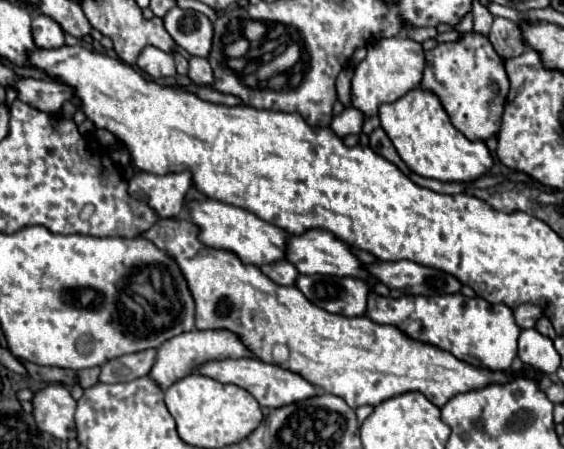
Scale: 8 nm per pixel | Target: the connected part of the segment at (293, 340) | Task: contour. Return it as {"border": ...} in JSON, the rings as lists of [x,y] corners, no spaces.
{"border":[[[160,220],[144,236],[176,258],[196,302],[198,330],[234,332],[256,358],[272,364],[276,364],[272,356],[274,346],[286,346],[288,358],[280,366],[292,372],[296,370],[320,390],[340,396],[354,410],[364,404],[378,406],[404,392],[422,392],[434,406],[442,408],[460,392],[504,384],[516,378],[514,370],[496,372],[472,366],[438,346],[406,336],[396,326],[376,324],[368,316],[346,318],[330,314],[308,302],[296,286],[270,282],[258,266],[244,266],[232,252],[208,250],[198,240],[196,226],[188,220]]]}

